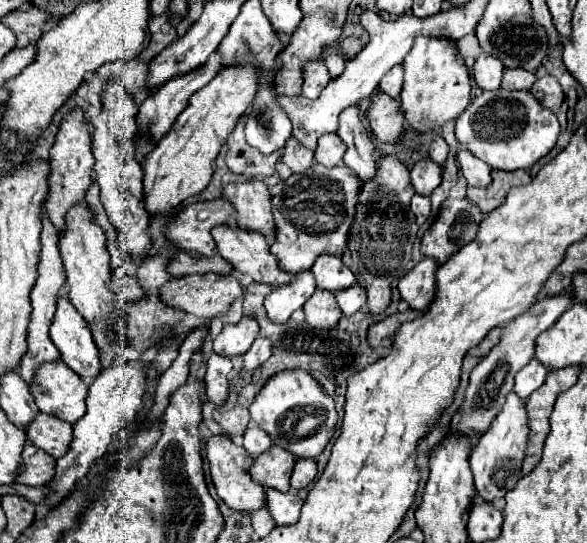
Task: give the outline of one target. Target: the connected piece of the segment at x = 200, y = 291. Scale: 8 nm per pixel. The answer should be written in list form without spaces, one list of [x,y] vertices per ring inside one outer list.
[[[188,274],[188,276],[182,276],[182,278],[172,278],[168,280],[164,286],[158,288],[160,292],[160,300],[166,304],[166,306],[172,306],[172,308],[178,308],[178,310],[184,310],[184,312],[190,312],[190,314],[196,314],[204,320],[212,320],[214,316],[220,316],[224,314],[232,300],[242,294],[242,288],[238,284],[236,278],[232,276],[220,276],[220,274]]]

